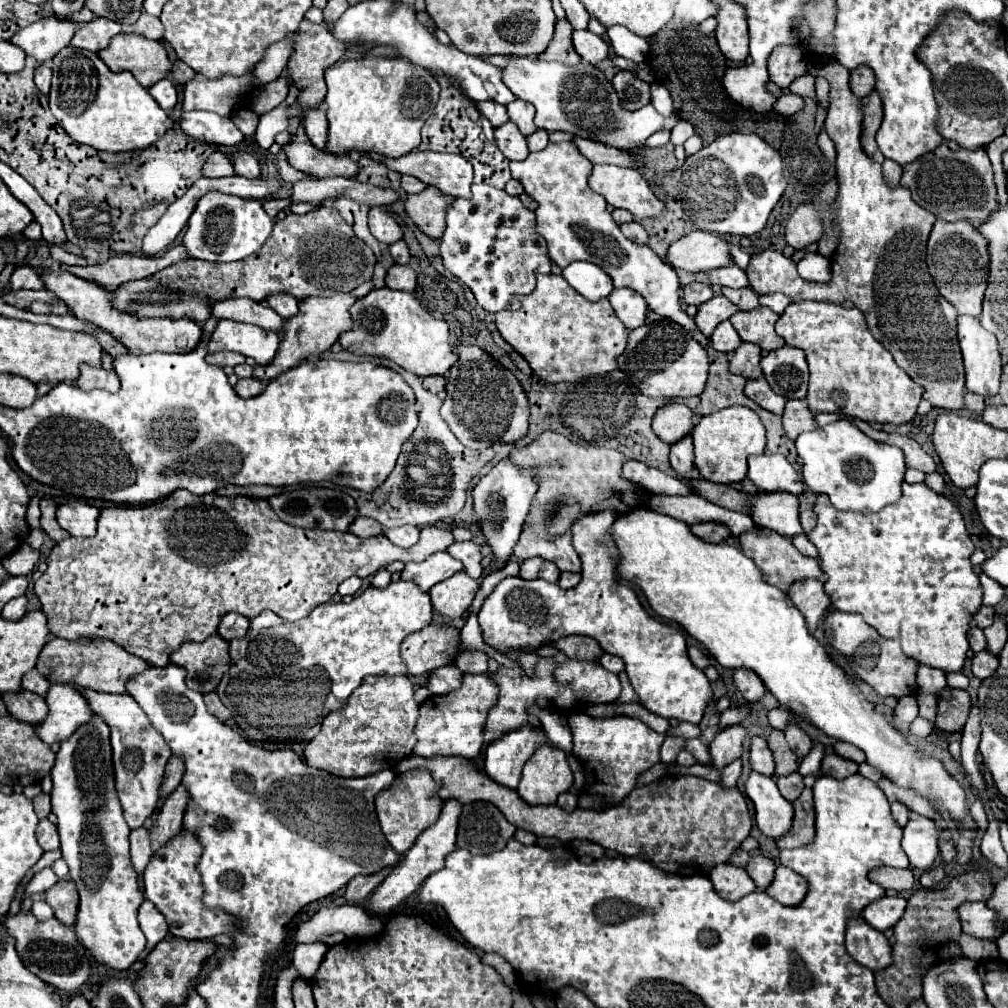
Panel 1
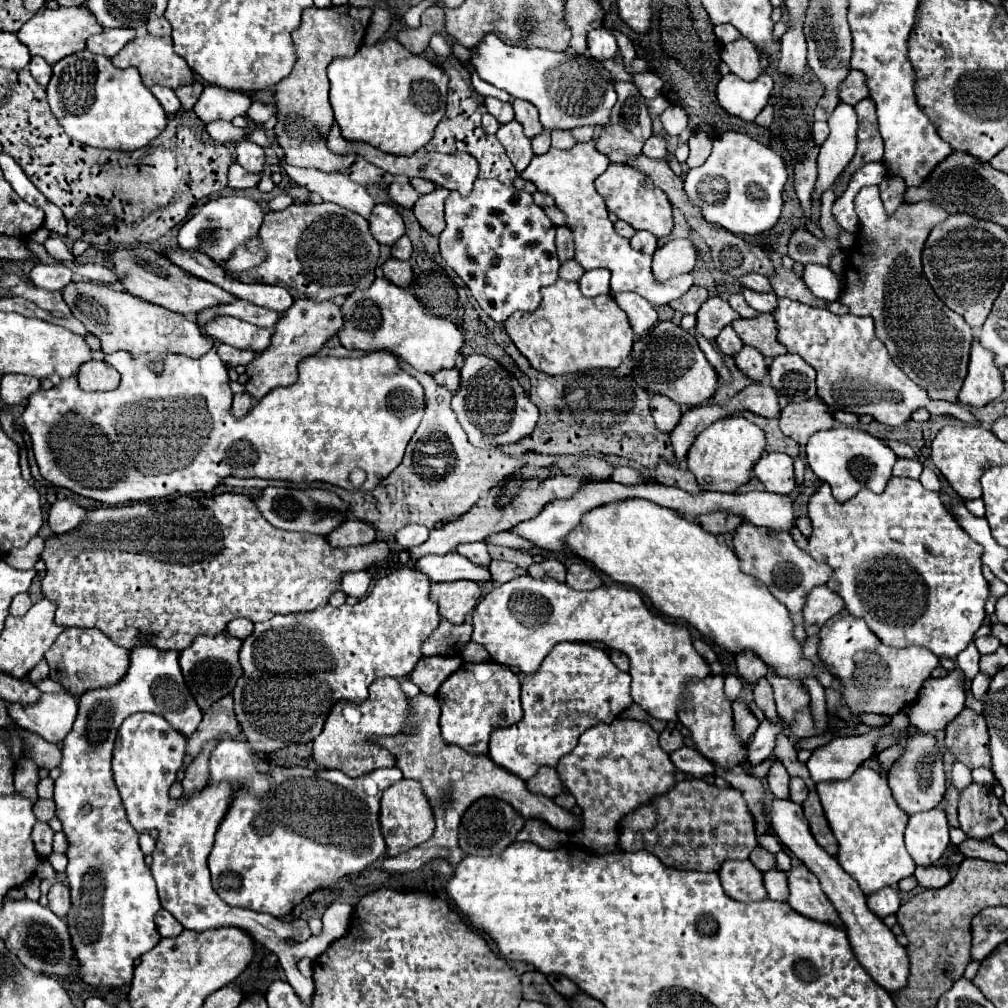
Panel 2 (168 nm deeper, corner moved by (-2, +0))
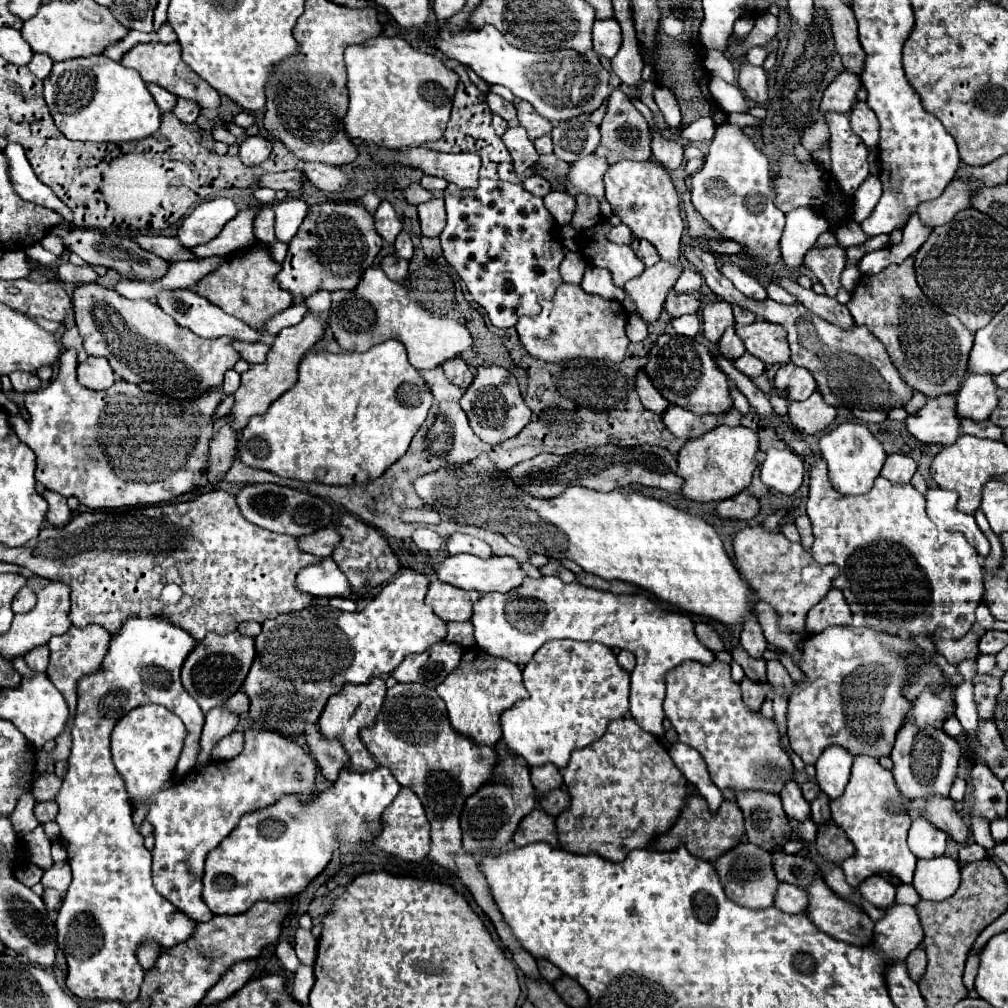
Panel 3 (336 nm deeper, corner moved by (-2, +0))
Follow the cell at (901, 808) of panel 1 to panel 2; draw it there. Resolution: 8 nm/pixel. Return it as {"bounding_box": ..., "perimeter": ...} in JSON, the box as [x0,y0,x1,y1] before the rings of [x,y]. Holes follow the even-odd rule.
{"bounding_box":[888,733,946,815],"perimeter":[[[914,733],[904,745],[906,745],[906,753],[888,771],[888,785],[892,789],[896,805],[908,815],[912,815],[918,811],[928,811],[942,801],[942,795],[946,791],[946,775],[944,775],[942,759],[938,757],[934,735]]]}

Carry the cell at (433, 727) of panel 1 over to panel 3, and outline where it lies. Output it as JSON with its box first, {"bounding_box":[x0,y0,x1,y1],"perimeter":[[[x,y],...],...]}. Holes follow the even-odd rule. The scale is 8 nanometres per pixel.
{"bounding_box":[436,647,528,747],"perimeter":[[[478,647],[462,655],[460,665],[444,679],[444,683],[436,687],[436,691],[448,707],[448,717],[452,727],[458,733],[488,747],[494,747],[496,741],[502,739],[502,729],[500,729],[502,711],[510,709],[516,701],[528,697],[528,691],[522,681],[522,669],[516,663],[492,657]]]}

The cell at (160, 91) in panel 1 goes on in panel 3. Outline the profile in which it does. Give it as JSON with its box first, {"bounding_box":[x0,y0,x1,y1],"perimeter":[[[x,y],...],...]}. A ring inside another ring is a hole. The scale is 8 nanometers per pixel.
{"bounding_box":[148,85,176,111],"perimeter":[[[148,85],[148,89],[150,89],[150,93],[152,93],[152,97],[154,97],[154,101],[156,101],[156,105],[160,107],[160,111],[172,111],[174,109],[174,105],[176,105],[176,95],[172,95],[172,93],[168,93],[166,89],[162,89],[160,85]]]}

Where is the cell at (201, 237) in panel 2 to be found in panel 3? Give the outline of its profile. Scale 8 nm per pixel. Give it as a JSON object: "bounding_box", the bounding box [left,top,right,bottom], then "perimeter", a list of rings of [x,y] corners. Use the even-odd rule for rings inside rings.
{"bounding_box":[178,197,238,247],"perimeter":[[[220,197],[220,199],[212,199],[206,201],[202,205],[198,205],[180,225],[178,229],[178,241],[184,247],[194,247],[200,243],[208,243],[214,237],[218,237],[218,233],[222,231],[222,227],[234,219],[238,213],[238,205],[232,199]]]}

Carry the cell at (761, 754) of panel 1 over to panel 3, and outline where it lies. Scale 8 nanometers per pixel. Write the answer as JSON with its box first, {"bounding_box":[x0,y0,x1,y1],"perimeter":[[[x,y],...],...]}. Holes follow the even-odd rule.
{"bounding_box":[780,781,810,821],"perimeter":[[[788,781],[780,793],[784,811],[794,821],[806,821],[810,819],[810,803],[802,797],[802,791],[796,781]]]}

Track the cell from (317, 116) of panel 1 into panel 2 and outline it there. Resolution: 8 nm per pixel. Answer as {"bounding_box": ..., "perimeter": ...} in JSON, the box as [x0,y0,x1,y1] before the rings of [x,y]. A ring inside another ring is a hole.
{"bounding_box":[326,123,478,195],"perimeter":[[[334,123],[332,129],[328,131],[328,137],[326,137],[326,145],[328,149],[332,149],[332,153],[356,153],[356,155],[362,155],[366,157],[368,163],[392,173],[392,175],[404,175],[404,177],[422,177],[422,179],[428,179],[432,181],[434,185],[440,185],[440,187],[446,187],[446,189],[452,189],[452,191],[460,191],[462,195],[468,195],[472,191],[472,183],[476,181],[478,177],[478,161],[470,155],[470,153],[454,153],[454,155],[444,155],[444,153],[430,153],[426,149],[418,149],[414,155],[406,155],[406,157],[400,157],[400,155],[390,155],[390,153],[382,153],[378,151],[376,147],[368,145],[368,143],[360,143],[360,141],[346,141],[342,135],[340,135],[340,129],[338,125]]]}

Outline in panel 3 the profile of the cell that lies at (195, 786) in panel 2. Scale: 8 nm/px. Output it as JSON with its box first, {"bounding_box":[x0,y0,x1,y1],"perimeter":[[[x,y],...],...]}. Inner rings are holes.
{"bounding_box":[198,703,240,769],"perimeter":[[[226,703],[224,705],[218,705],[216,709],[210,709],[206,713],[206,725],[204,725],[204,731],[202,731],[202,751],[200,751],[200,757],[198,757],[198,769],[204,767],[212,757],[210,757],[210,751],[212,747],[226,735],[230,735],[236,725],[240,721],[240,715],[228,711]]]}

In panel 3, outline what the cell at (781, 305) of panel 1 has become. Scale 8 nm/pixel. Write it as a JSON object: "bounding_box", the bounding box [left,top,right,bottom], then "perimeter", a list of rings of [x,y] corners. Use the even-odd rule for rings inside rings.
{"bounding_box":[720,263,768,301],"perimeter":[[[724,263],[724,265],[720,267],[720,273],[722,273],[724,277],[728,277],[728,279],[736,285],[736,289],[742,291],[746,297],[752,297],[752,299],[758,299],[758,301],[762,301],[762,299],[768,297],[764,285],[762,285],[756,277],[752,277],[750,273],[742,271],[738,265]]]}

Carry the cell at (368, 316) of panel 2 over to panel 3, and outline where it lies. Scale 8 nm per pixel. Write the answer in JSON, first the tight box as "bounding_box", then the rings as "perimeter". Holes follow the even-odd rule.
{"bounding_box":[330,267,472,369],"perimeter":[[[368,267],[364,271],[364,277],[352,291],[334,291],[332,293],[332,307],[330,307],[330,327],[334,331],[334,337],[338,345],[346,351],[368,351],[370,347],[386,341],[386,339],[398,339],[406,345],[408,349],[408,359],[416,369],[432,369],[442,365],[448,359],[458,357],[462,351],[466,351],[472,345],[470,331],[460,325],[454,319],[444,319],[444,317],[432,317],[430,312],[408,299],[408,293],[404,285],[390,281],[382,269]]]}

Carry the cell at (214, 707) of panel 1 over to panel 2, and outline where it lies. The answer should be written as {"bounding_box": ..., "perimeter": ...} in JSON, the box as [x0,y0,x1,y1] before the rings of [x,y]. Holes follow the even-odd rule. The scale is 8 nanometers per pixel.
{"bounding_box":[182,695,238,767],"perimeter":[[[226,695],[220,701],[216,701],[210,709],[204,711],[202,725],[196,729],[196,733],[192,733],[186,739],[186,755],[184,755],[184,761],[182,761],[184,767],[194,761],[194,757],[200,753],[200,749],[208,741],[222,739],[226,735],[236,737],[236,733],[238,733],[238,721],[234,717],[232,705],[234,705],[232,695]]]}

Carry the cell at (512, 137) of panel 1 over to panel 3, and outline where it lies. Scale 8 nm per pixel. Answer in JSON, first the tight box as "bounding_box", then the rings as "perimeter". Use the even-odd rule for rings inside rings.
{"bounding_box":[502,127,538,175],"perimeter":[[[508,127],[504,133],[502,141],[506,143],[512,159],[514,159],[514,169],[518,175],[522,175],[526,169],[530,169],[538,161],[538,153],[534,149],[534,143],[528,139],[524,127]]]}

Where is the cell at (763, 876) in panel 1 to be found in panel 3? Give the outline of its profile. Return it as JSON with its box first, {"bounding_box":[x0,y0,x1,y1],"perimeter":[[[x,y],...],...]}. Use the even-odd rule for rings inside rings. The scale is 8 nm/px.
{"bounding_box":[774,883,808,915],"perimeter":[[[780,883],[774,907],[778,907],[784,913],[790,913],[790,915],[806,913],[806,909],[808,909],[808,895],[806,895],[804,889],[800,889],[796,885]]]}

